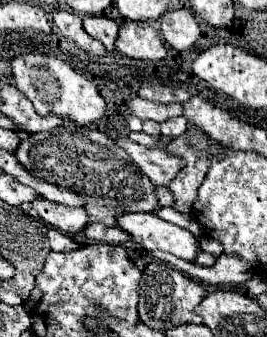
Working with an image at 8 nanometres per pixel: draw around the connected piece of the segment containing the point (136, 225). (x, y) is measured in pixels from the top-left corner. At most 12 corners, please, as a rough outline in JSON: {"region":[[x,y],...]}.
{"region":[[120,214],[118,226],[146,250],[186,262],[196,238],[156,214]]}

